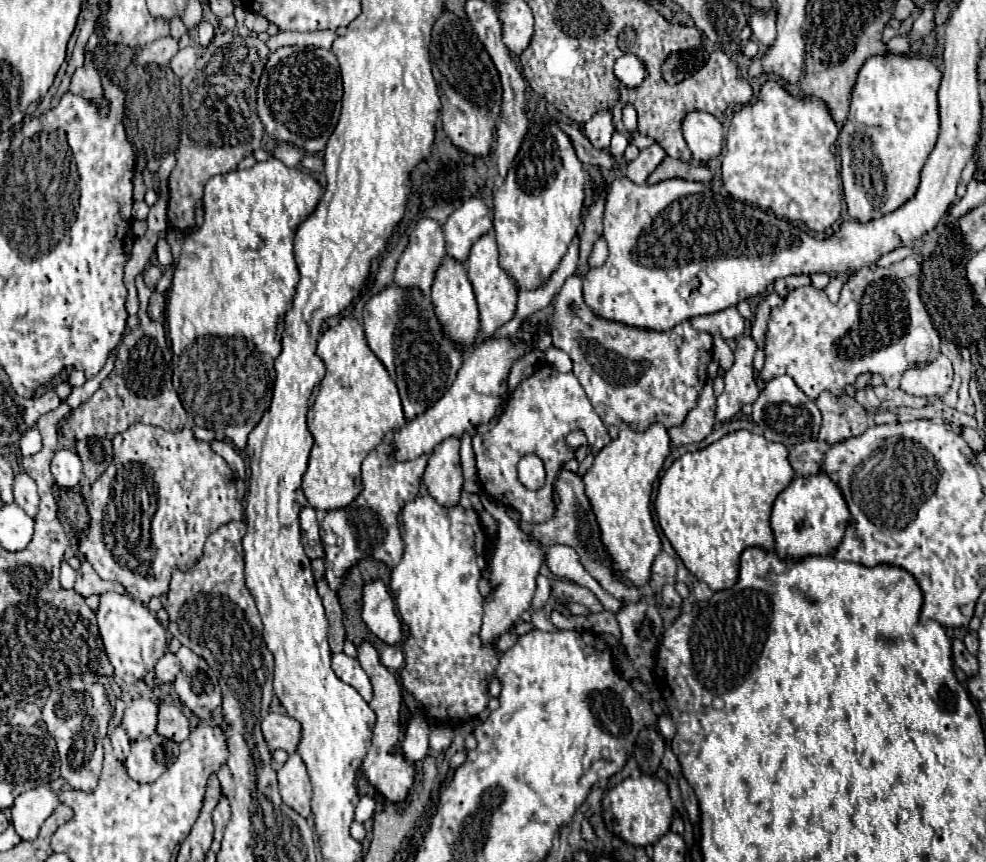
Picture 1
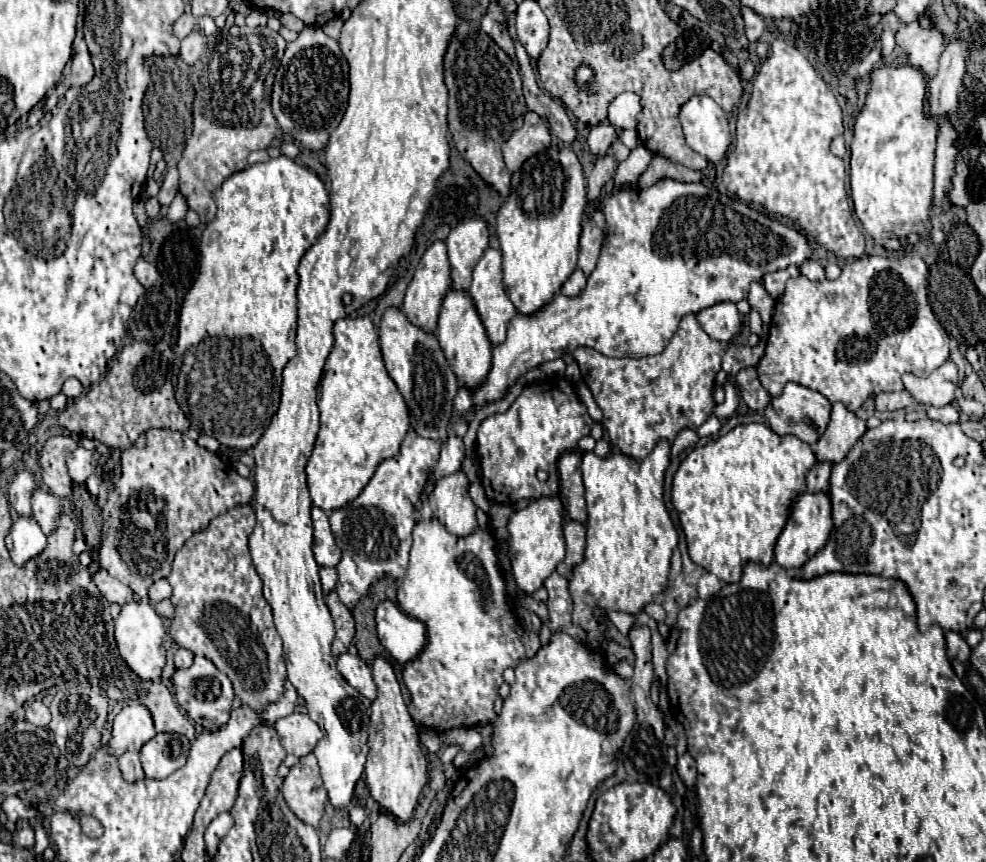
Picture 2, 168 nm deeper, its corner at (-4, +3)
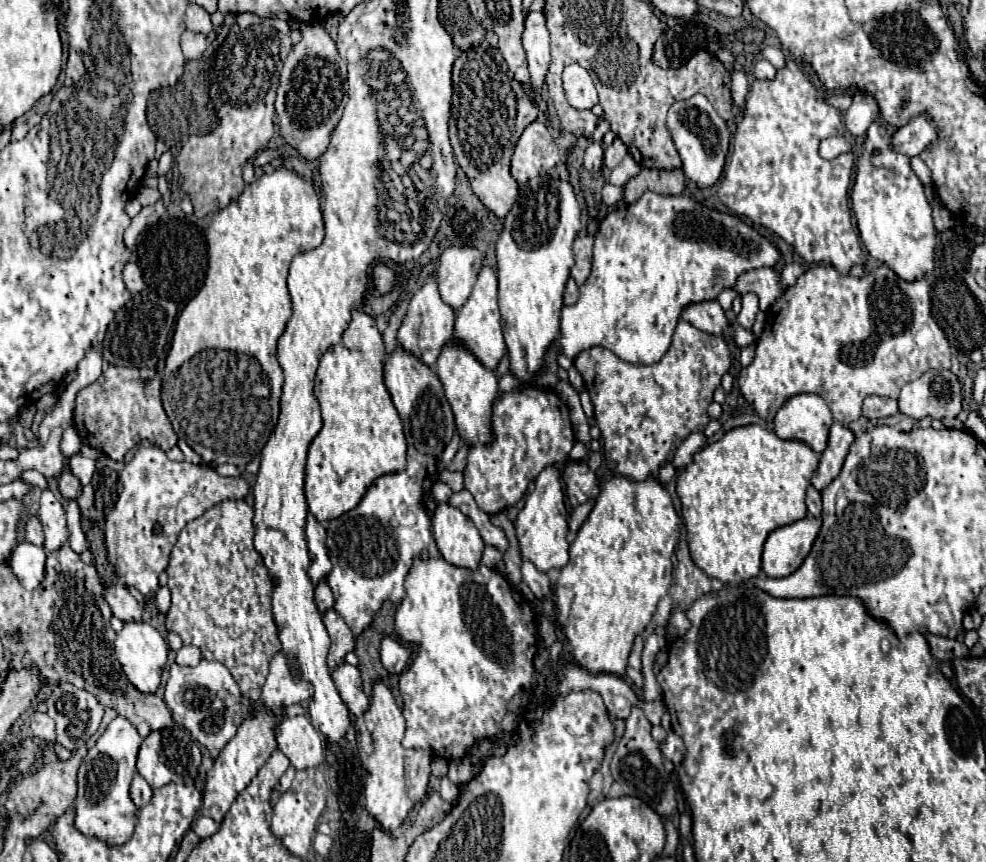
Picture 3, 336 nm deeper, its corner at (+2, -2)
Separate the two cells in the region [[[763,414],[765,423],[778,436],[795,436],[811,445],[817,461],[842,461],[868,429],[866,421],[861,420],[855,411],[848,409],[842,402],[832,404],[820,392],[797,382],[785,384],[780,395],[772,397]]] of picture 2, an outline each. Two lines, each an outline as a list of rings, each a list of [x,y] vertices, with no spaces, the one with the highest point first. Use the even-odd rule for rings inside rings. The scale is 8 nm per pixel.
[[[788,382],[779,396],[772,397],[772,401],[766,406],[763,414],[765,423],[778,436],[795,436],[802,442],[814,446],[826,430],[828,421],[830,421],[831,409],[832,403],[820,392],[801,386],[797,382]]]
[[[842,402],[832,404],[826,430],[812,446],[817,461],[842,461],[868,429],[866,425],[866,421]]]

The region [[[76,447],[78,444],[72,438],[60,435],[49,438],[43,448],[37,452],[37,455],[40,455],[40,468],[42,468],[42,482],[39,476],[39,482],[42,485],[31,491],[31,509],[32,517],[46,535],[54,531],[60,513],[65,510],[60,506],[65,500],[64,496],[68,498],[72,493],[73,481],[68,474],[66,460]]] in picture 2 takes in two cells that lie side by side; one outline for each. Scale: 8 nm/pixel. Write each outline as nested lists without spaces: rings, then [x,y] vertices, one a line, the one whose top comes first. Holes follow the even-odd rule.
[[[60,435],[49,438],[43,448],[37,452],[37,455],[40,455],[40,468],[42,468],[42,482],[39,476],[40,484],[49,489],[51,494],[54,494],[55,497],[62,501],[65,500],[64,496],[68,498],[72,493],[73,481],[71,481],[68,474],[66,460],[76,450],[76,447],[78,447],[78,444],[72,438]]]
[[[39,485],[31,491],[32,517],[46,535],[54,531],[60,513],[65,510],[60,504],[63,501],[51,494],[45,486]]]

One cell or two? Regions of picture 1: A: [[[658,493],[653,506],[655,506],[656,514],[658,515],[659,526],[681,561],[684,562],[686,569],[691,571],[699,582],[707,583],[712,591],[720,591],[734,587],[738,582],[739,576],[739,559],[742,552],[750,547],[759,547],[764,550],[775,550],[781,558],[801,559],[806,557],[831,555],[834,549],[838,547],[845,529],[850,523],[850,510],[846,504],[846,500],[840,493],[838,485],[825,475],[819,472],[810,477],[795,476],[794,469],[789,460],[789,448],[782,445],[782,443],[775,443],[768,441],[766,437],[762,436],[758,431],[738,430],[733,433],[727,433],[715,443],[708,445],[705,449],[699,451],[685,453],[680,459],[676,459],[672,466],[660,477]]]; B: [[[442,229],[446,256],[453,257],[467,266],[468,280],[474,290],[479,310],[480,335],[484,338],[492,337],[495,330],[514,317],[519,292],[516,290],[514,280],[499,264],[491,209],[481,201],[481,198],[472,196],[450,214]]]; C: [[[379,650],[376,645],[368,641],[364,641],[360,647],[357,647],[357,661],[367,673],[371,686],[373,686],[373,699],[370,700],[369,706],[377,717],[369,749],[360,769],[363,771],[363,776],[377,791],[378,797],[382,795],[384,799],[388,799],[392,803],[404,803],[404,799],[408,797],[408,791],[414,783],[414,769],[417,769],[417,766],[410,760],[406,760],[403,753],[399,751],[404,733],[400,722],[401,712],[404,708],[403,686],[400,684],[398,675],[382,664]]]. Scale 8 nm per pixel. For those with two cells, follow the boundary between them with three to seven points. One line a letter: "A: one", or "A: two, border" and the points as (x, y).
A: two, border (794, 475), (773, 501), (770, 526), (774, 537), (774, 548)
B: two, border (492, 230), (482, 234), (473, 243), (466, 257), (466, 263)
C: one

